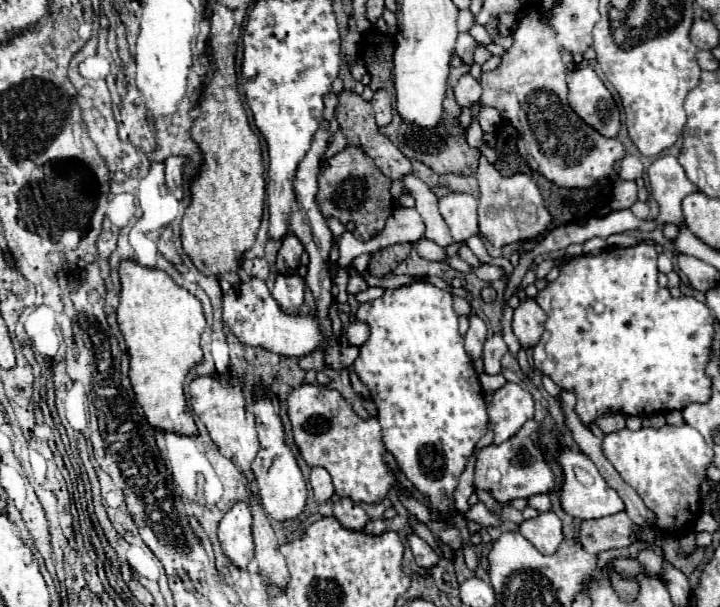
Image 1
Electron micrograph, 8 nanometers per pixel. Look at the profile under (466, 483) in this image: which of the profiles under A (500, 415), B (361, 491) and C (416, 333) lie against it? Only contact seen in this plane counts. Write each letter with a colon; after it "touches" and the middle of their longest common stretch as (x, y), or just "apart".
A: apart
B: apart
C: touches (458, 479)

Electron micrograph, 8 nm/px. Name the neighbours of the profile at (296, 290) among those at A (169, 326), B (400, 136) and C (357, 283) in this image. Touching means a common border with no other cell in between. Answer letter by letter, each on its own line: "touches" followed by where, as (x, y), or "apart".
A: apart
B: apart
C: apart

